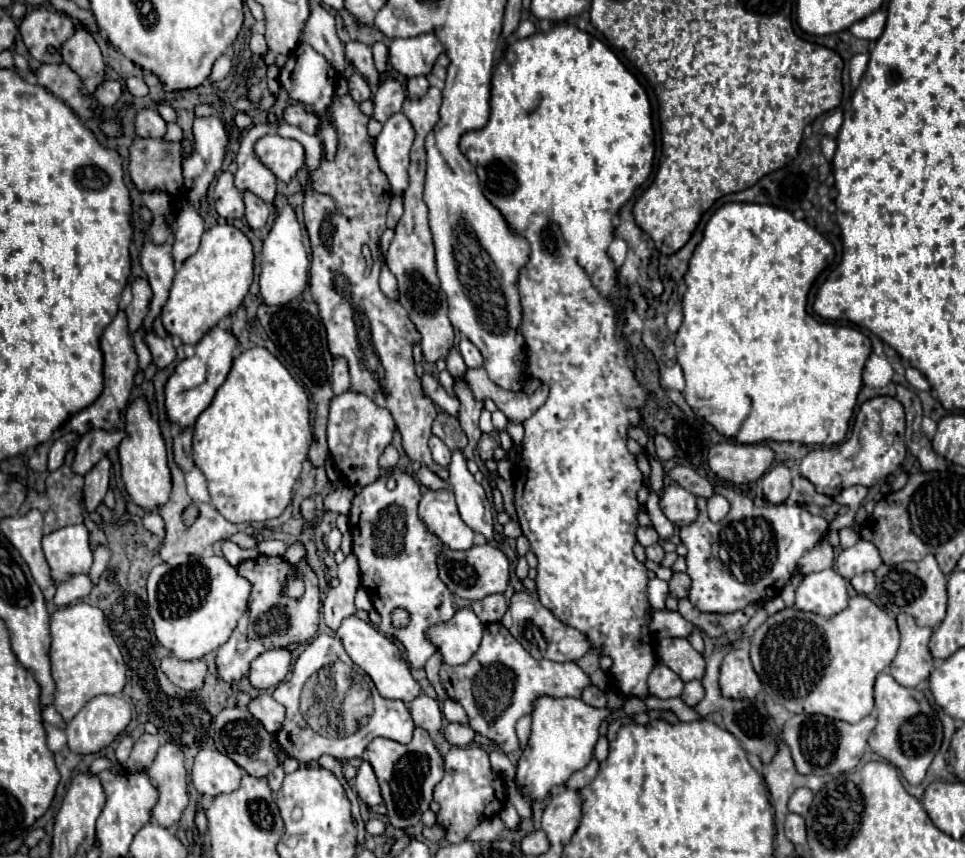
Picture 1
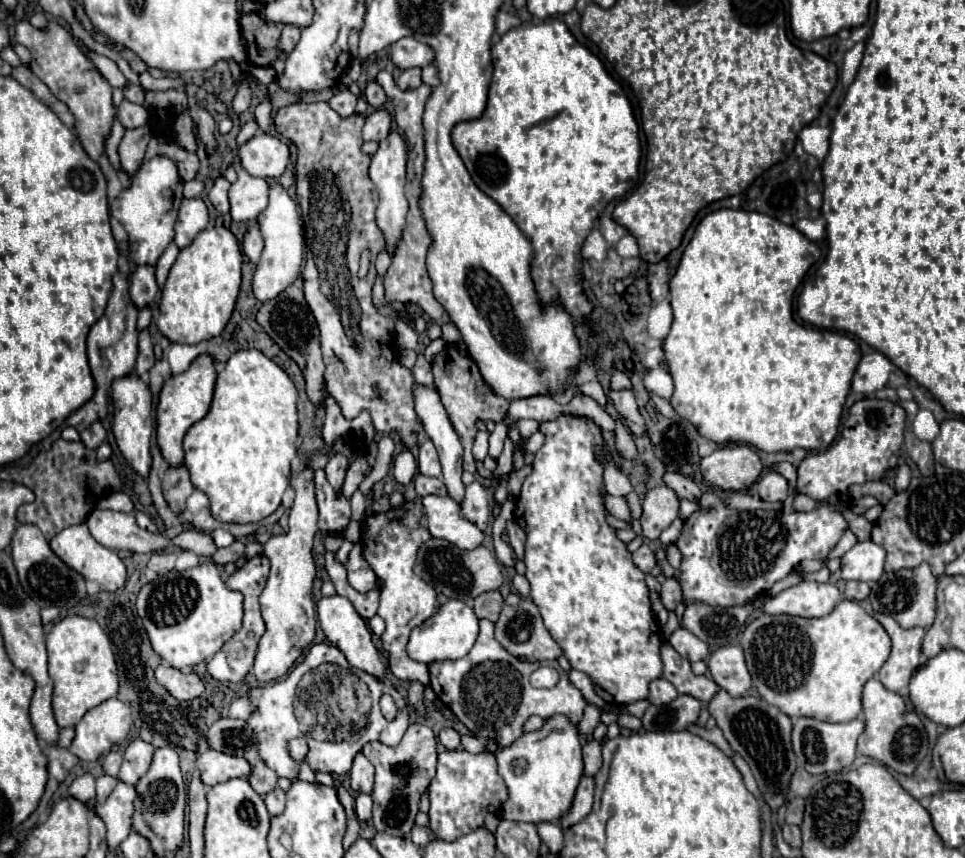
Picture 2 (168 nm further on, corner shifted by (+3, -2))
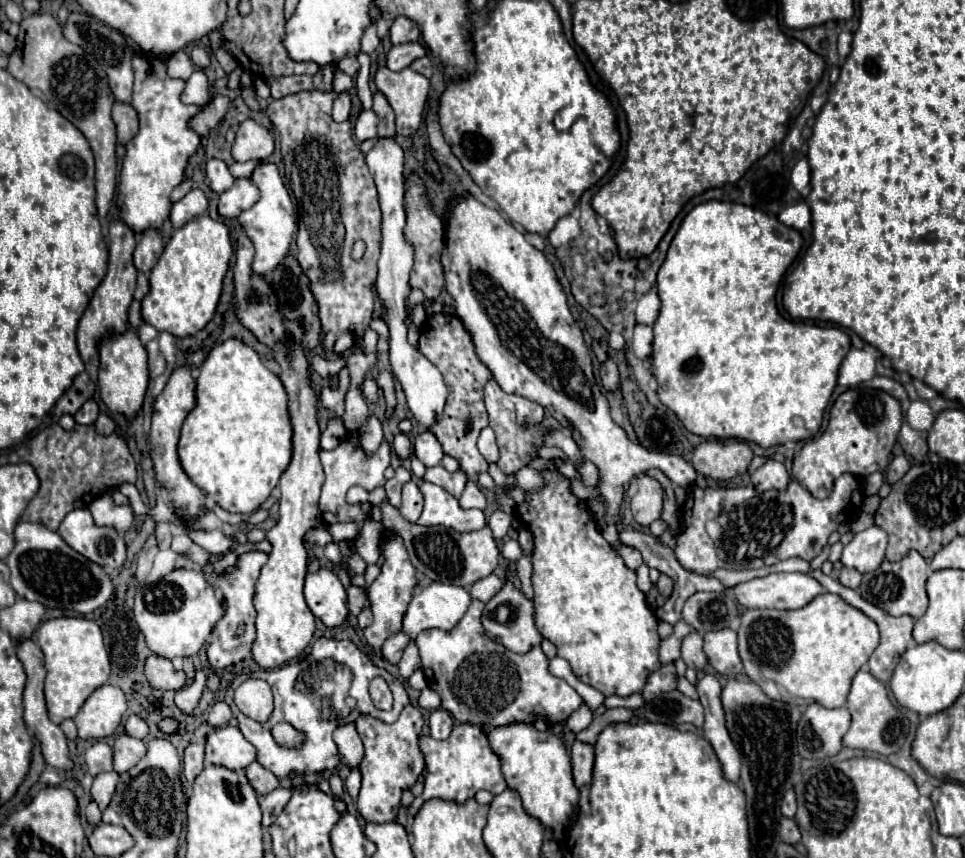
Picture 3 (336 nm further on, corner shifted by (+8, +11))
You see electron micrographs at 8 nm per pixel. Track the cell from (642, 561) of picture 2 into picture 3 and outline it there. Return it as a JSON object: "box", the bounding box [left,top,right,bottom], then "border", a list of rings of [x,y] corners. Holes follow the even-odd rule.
{"box":[612,545,642,571],"border":[[[612,545],[612,549],[622,557],[624,565],[626,565],[628,569],[636,571],[636,569],[642,565],[642,557],[640,557],[640,553],[636,553],[636,549],[628,549],[628,547],[624,547],[624,545]]]}

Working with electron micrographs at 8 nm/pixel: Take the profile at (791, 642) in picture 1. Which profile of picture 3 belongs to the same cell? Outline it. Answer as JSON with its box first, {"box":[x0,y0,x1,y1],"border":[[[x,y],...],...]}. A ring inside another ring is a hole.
{"box":[738,593,880,707],"border":[[[820,593],[808,605],[794,611],[776,611],[776,609],[746,611],[740,617],[738,629],[738,653],[744,665],[744,673],[754,683],[758,683],[768,697],[788,703],[794,703],[796,699],[808,699],[824,707],[842,707],[846,703],[852,677],[862,665],[868,663],[868,657],[874,653],[878,641],[880,641],[878,625],[832,593]]]}

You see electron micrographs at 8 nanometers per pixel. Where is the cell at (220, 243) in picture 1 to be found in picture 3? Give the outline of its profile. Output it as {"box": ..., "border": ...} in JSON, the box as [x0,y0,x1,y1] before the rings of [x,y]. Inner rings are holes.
{"box":[142,215,232,337],"border":[[[208,215],[194,217],[174,231],[166,241],[164,253],[150,271],[150,291],[142,299],[144,323],[150,323],[156,331],[168,331],[174,337],[188,337],[204,329],[218,305],[230,257],[232,245],[226,225]]]}

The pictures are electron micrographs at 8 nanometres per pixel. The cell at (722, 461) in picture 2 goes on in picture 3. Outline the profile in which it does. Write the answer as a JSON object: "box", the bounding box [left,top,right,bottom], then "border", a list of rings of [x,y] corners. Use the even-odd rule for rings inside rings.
{"box":[692,439,754,481],"border":[[[708,439],[694,449],[692,465],[700,475],[708,479],[730,481],[736,475],[746,473],[752,457],[754,453],[744,441]]]}

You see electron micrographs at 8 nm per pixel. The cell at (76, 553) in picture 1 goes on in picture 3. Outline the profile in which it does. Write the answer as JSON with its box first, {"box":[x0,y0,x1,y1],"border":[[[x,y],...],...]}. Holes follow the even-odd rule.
{"box":[58,509,126,569],"border":[[[74,509],[60,523],[58,533],[84,557],[108,569],[122,567],[126,561],[124,537],[114,527],[98,527],[90,509]]]}

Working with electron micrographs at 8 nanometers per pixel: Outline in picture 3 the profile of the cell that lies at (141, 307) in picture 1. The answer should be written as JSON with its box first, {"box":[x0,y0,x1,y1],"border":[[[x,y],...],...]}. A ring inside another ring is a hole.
{"box":[134,229,164,273],"border":[[[146,229],[140,243],[136,245],[136,251],[134,251],[136,269],[148,273],[152,269],[152,265],[156,265],[162,249],[164,249],[162,231],[160,229]]]}

